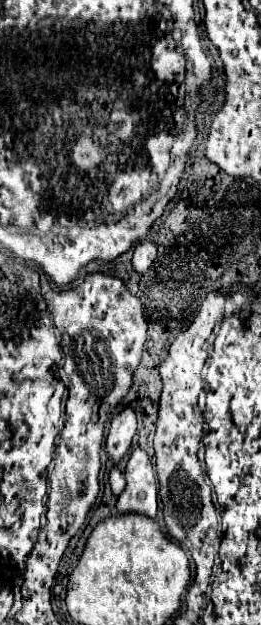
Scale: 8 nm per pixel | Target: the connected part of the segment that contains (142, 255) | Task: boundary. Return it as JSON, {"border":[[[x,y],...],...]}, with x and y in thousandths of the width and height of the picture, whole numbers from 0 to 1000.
{"border":[[[533,386],[510,398],[510,427],[525,437],[556,437],[579,421],[594,418],[594,408],[602,408],[602,392],[586,386]]]}

